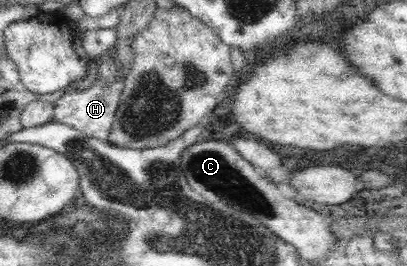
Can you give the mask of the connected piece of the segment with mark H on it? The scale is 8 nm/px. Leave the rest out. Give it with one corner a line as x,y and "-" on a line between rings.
114,49
107,50
107,54
102,52
96,59
100,59
96,81
88,89
71,93
65,92
62,97
57,99
53,104
54,120
71,126
88,137
107,141
112,125
116,120
119,101
122,91
124,91
124,83
126,83
127,71
120,64

